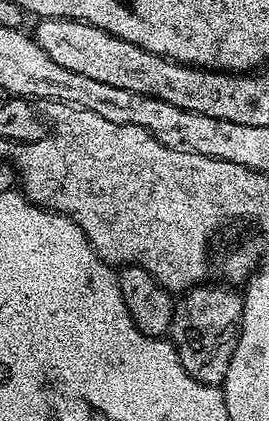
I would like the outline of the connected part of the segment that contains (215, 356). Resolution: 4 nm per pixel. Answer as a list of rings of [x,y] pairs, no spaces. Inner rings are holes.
[[[205,283],[179,296],[172,318],[170,338],[176,346],[178,361],[196,381],[211,387],[223,384],[226,369],[230,369],[230,357],[234,357],[243,316],[244,301],[241,292],[232,285]]]

